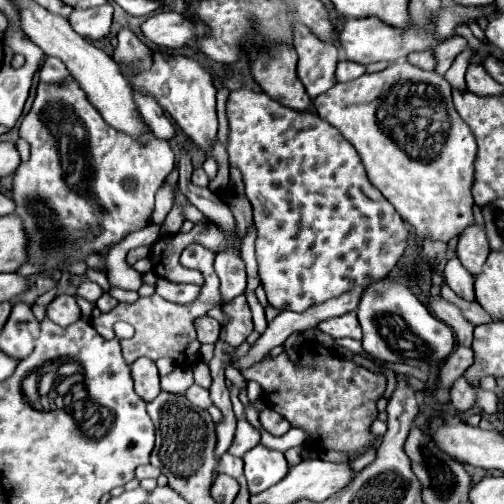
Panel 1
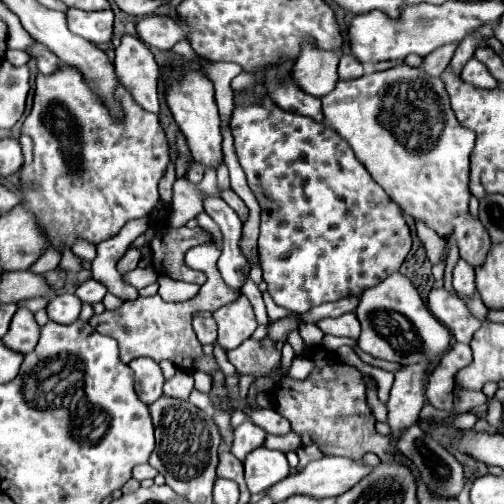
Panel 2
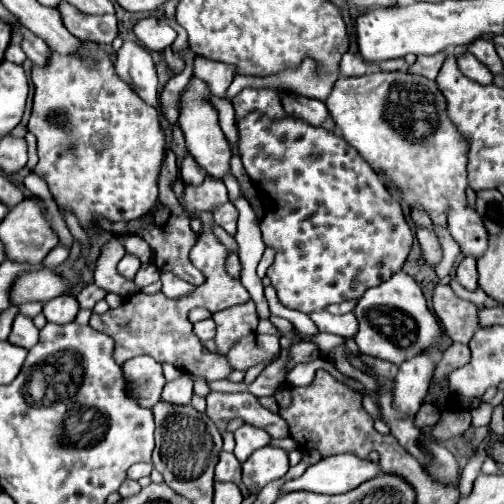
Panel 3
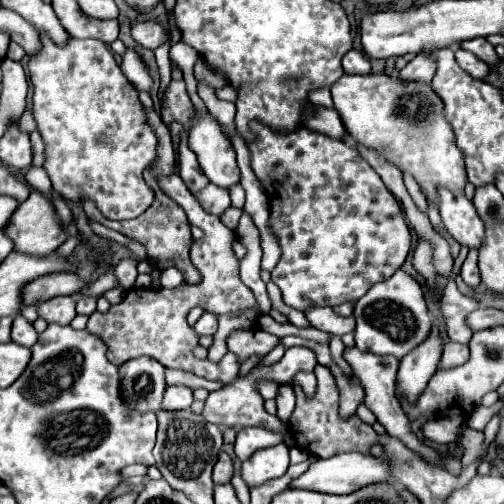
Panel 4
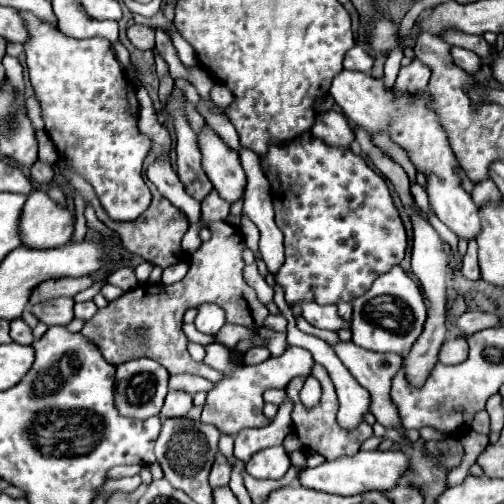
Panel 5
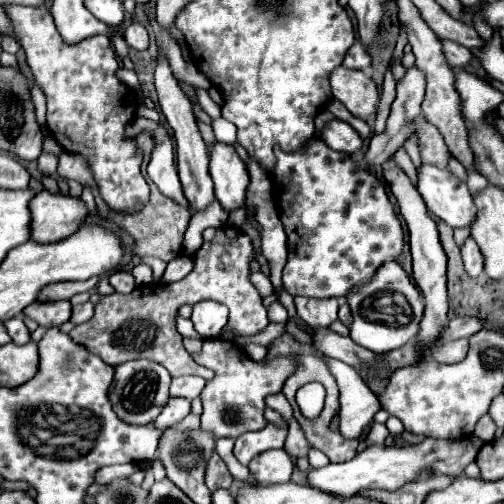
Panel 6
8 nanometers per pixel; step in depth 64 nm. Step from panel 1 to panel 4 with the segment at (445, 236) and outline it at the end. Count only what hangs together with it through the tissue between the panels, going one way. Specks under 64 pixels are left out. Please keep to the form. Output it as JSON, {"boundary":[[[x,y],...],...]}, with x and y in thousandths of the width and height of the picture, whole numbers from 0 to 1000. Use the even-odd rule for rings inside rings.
{"boundary":[[[683,147],[671,155],[659,171],[659,202],[663,218],[671,222],[690,270],[702,274],[706,286],[750,302],[762,317],[794,333],[798,341],[813,341],[829,369],[837,373],[849,401],[869,409],[869,385],[865,369],[881,369],[893,381],[917,381],[925,369],[925,329],[921,329],[921,306],[905,290],[905,270],[881,234],[881,202],[873,190],[857,179],[853,167],[829,163],[829,159],[798,159],[790,151],[774,147]]]}

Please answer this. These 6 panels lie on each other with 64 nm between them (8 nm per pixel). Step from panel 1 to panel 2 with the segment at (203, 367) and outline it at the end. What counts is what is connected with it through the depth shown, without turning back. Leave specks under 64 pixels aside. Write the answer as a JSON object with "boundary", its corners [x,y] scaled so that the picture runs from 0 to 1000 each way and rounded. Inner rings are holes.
{"boundary":[[[385,736],[385,768],[399,778],[417,780],[421,768],[421,748],[401,736]]]}

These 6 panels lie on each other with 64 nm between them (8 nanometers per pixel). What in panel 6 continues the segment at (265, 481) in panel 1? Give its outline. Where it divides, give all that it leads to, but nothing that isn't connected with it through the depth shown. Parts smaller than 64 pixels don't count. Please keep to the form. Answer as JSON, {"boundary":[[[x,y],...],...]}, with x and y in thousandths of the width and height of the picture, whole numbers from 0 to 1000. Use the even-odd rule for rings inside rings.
{"boundary":[[[556,889],[556,893],[520,897],[516,905],[508,905],[492,921],[492,929],[496,929],[496,940],[520,960],[556,960],[556,956],[571,956],[575,952],[583,917]]]}

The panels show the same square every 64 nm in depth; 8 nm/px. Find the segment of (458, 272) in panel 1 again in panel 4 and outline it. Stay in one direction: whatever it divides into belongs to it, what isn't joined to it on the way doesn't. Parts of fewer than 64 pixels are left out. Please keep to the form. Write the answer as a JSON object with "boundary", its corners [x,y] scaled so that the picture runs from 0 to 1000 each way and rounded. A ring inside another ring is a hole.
{"boundary":[[[933,496],[933,500],[929,500],[929,512],[921,516],[917,536],[913,536],[917,556],[921,556],[933,571],[944,571],[944,567],[952,563],[952,544],[948,544],[948,528],[944,528],[944,508],[948,508],[948,496]]]}

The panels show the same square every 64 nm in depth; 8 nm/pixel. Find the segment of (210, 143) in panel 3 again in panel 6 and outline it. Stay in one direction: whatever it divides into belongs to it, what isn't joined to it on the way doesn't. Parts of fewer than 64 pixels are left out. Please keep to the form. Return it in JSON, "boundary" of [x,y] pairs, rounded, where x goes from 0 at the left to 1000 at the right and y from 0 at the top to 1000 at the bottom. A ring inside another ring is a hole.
{"boundary":[[[425,282],[413,294],[417,349],[425,361],[425,385],[444,417],[468,417],[484,409],[492,341],[468,298],[444,282]]]}

